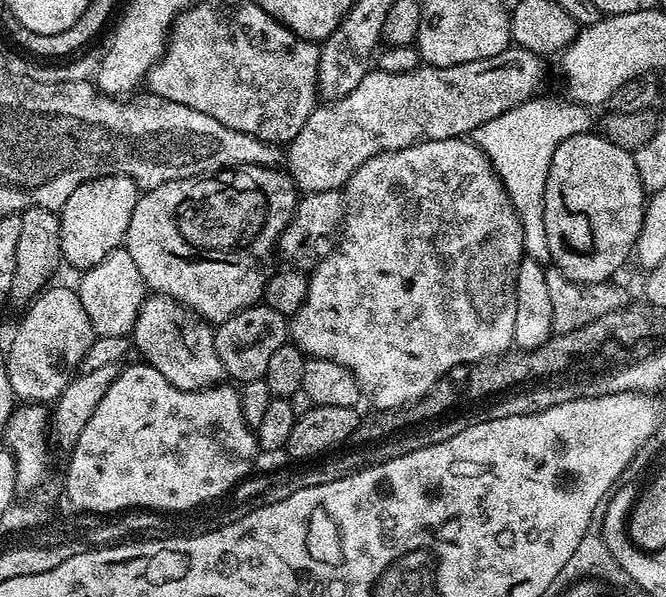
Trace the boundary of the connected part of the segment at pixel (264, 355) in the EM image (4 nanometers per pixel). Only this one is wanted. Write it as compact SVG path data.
M263 302L243 308L214 328L214 346L218 350L218 358L225 373L229 377L233 376L236 382L263 380L271 356L278 351L278 346L289 343L289 340L289 321L281 312Z

